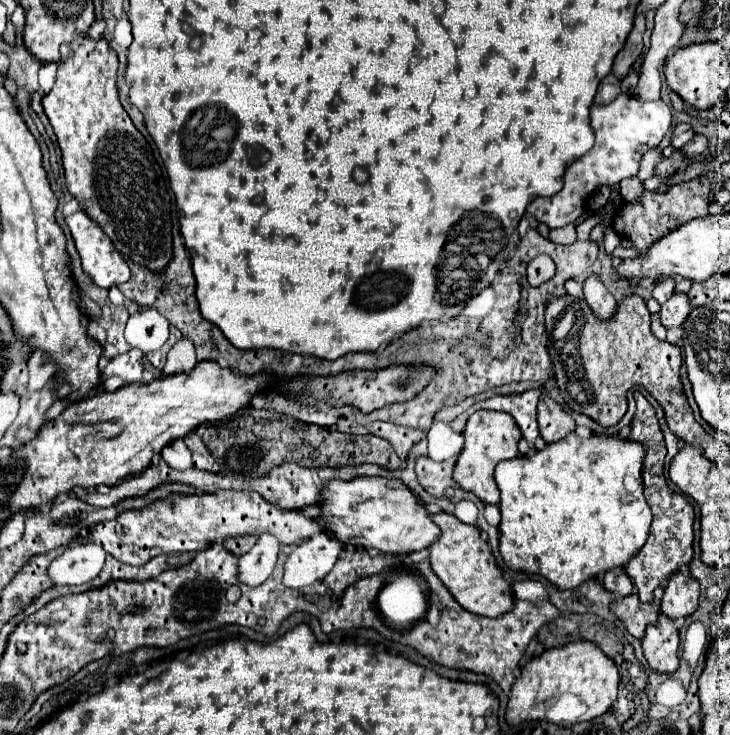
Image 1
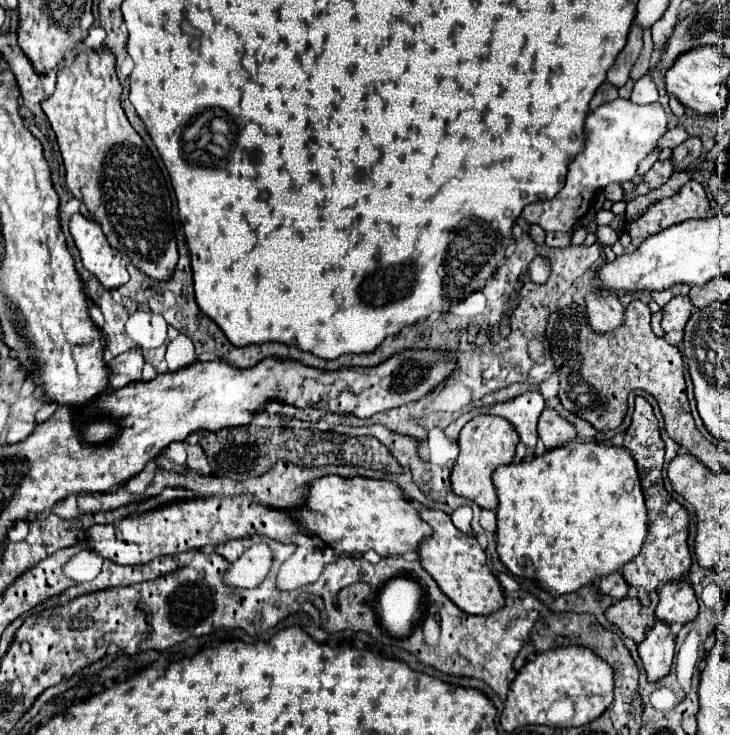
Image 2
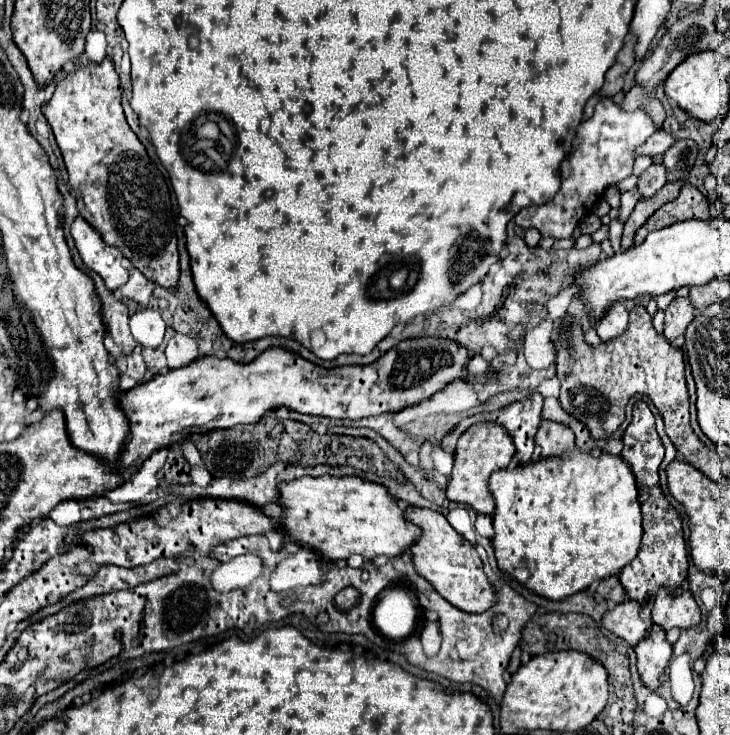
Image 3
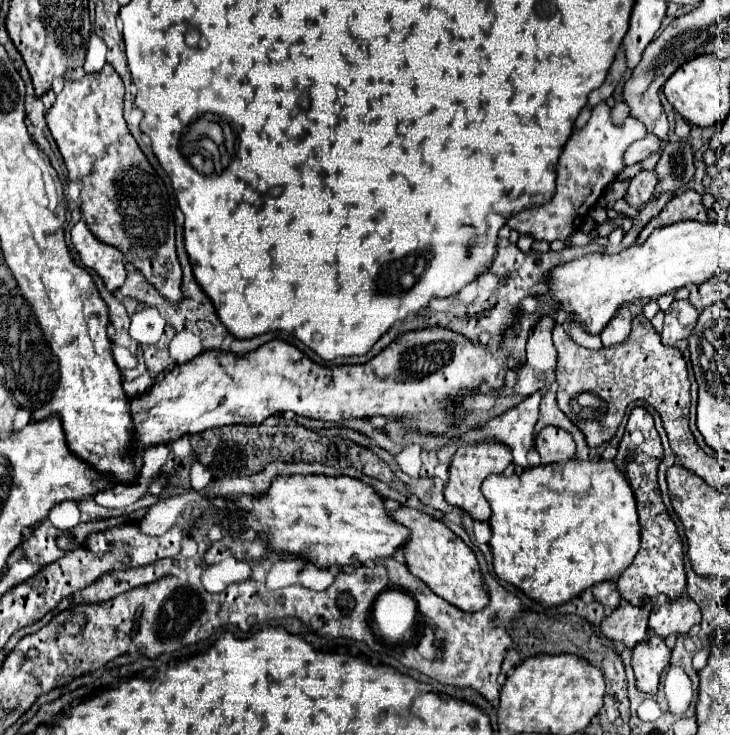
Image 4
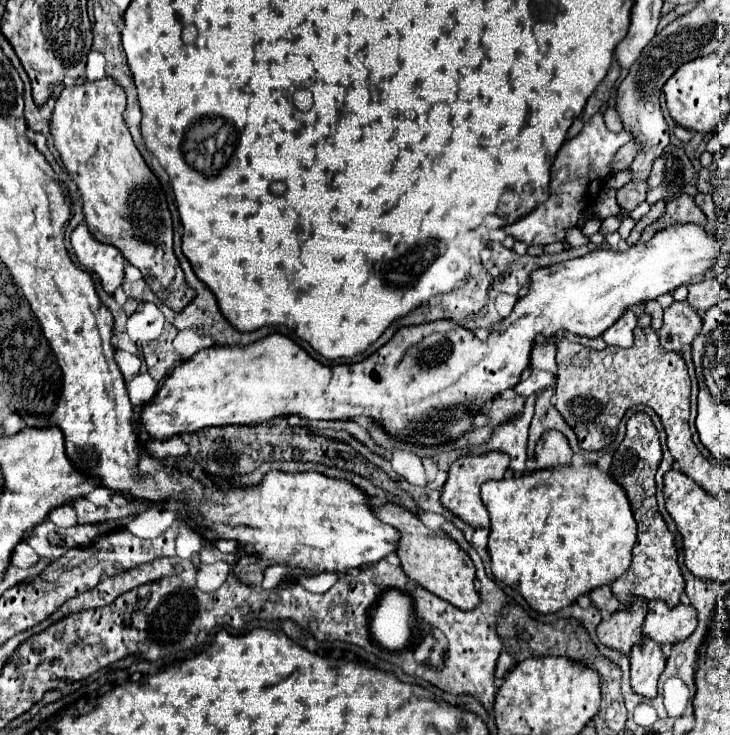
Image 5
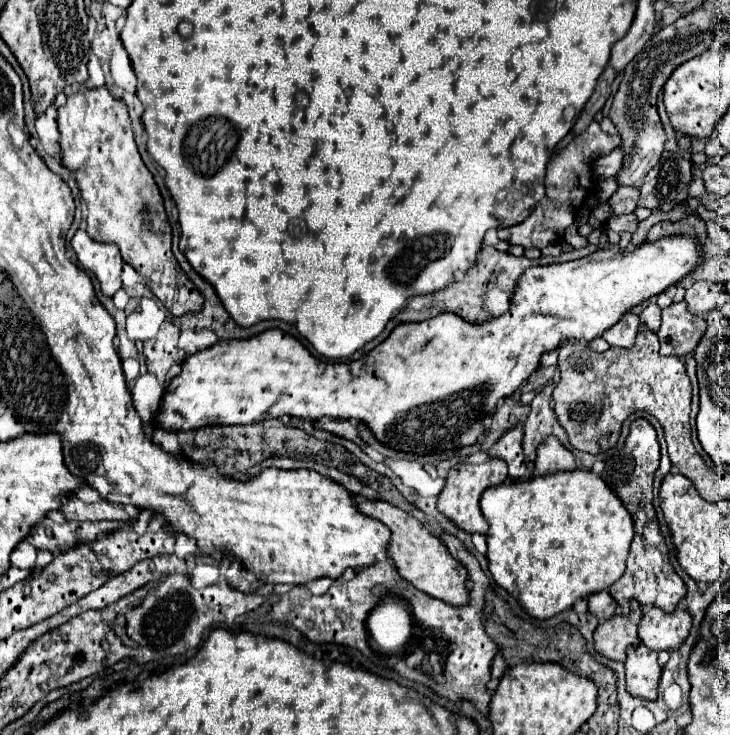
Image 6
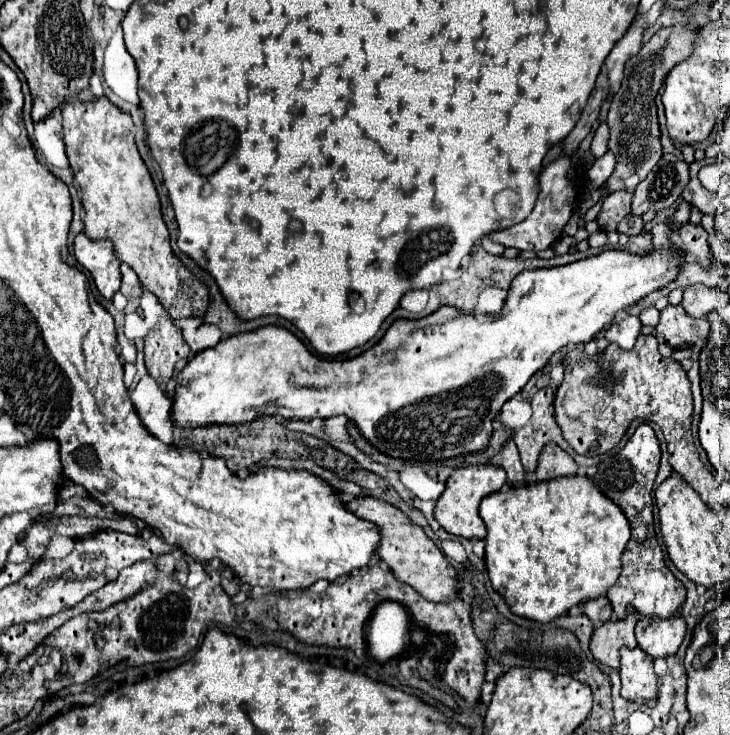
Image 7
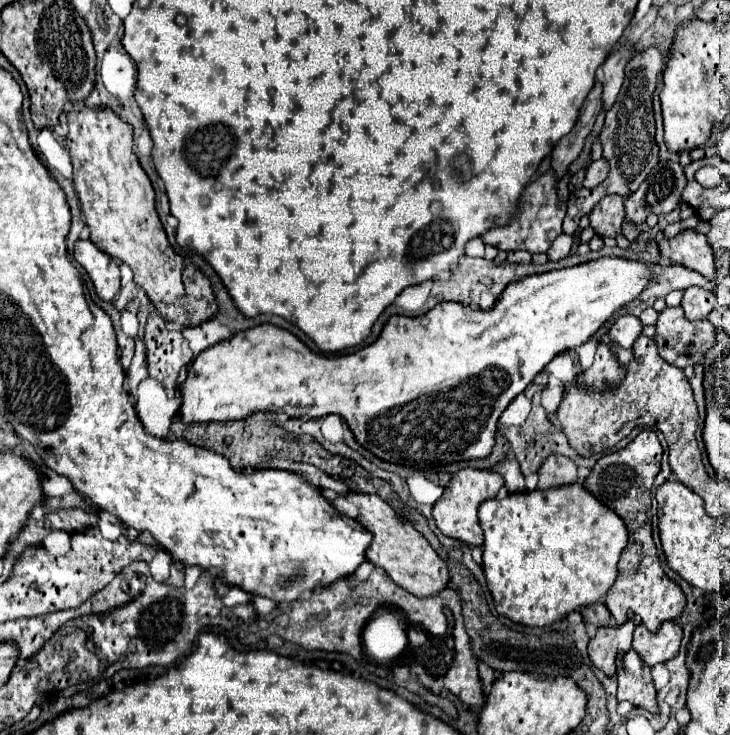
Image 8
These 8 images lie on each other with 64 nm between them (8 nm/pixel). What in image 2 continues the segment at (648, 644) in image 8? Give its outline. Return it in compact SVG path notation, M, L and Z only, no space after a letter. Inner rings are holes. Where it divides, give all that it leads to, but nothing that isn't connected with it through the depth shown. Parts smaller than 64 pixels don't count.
M686 580L666 582L660 590L660 602L656 608L656 618L674 624L686 624L698 614L698 600L694 588Z

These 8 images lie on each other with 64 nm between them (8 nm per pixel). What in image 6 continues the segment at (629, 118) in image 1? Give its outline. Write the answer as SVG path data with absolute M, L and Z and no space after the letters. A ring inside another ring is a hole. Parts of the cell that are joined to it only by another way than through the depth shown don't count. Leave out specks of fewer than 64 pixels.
M594 120L582 134L578 134L566 148L562 148L552 162L548 164L548 172L546 172L546 198L548 200L540 200L538 206L532 210L532 214L516 226L498 230L498 236L502 240L508 240L510 244L520 244L524 248L536 246L536 248L544 248L548 244L554 242L562 242L564 230L574 224L574 214L576 208L582 208L582 202L586 202L590 196L596 194L596 184L598 180L594 178L594 166L596 160L610 154L614 148L618 148L622 144L622 138L610 136L600 128L600 122Z

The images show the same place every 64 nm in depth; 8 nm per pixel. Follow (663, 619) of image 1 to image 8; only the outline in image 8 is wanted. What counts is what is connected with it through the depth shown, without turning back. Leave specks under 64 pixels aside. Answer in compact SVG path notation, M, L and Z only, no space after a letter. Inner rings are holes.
M630 650L618 656L618 700L634 702L634 706L644 708L648 712L658 712L656 690L652 682L652 668L644 664L638 652Z

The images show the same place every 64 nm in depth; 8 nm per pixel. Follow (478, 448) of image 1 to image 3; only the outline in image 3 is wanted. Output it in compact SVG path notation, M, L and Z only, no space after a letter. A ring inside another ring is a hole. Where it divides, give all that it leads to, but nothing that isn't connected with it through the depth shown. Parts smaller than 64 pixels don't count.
M478 422L474 426L470 426L460 436L458 446L456 446L456 460L454 460L450 484L448 484L448 490L446 490L448 500L470 504L480 514L492 514L496 504L494 504L492 494L488 490L488 478L494 470L506 468L510 464L514 452L516 452L516 448L512 444L512 436L508 436L508 432L500 424Z

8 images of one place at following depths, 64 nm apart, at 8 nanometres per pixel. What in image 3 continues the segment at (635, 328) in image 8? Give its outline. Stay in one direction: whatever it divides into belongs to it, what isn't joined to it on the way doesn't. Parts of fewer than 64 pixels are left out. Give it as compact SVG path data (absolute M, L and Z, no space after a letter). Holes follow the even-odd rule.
M614 302L604 312L604 316L594 322L594 330L598 332L600 340L604 340L604 342L622 334L626 326L628 326L628 310L624 308L624 304L618 304L618 302Z

